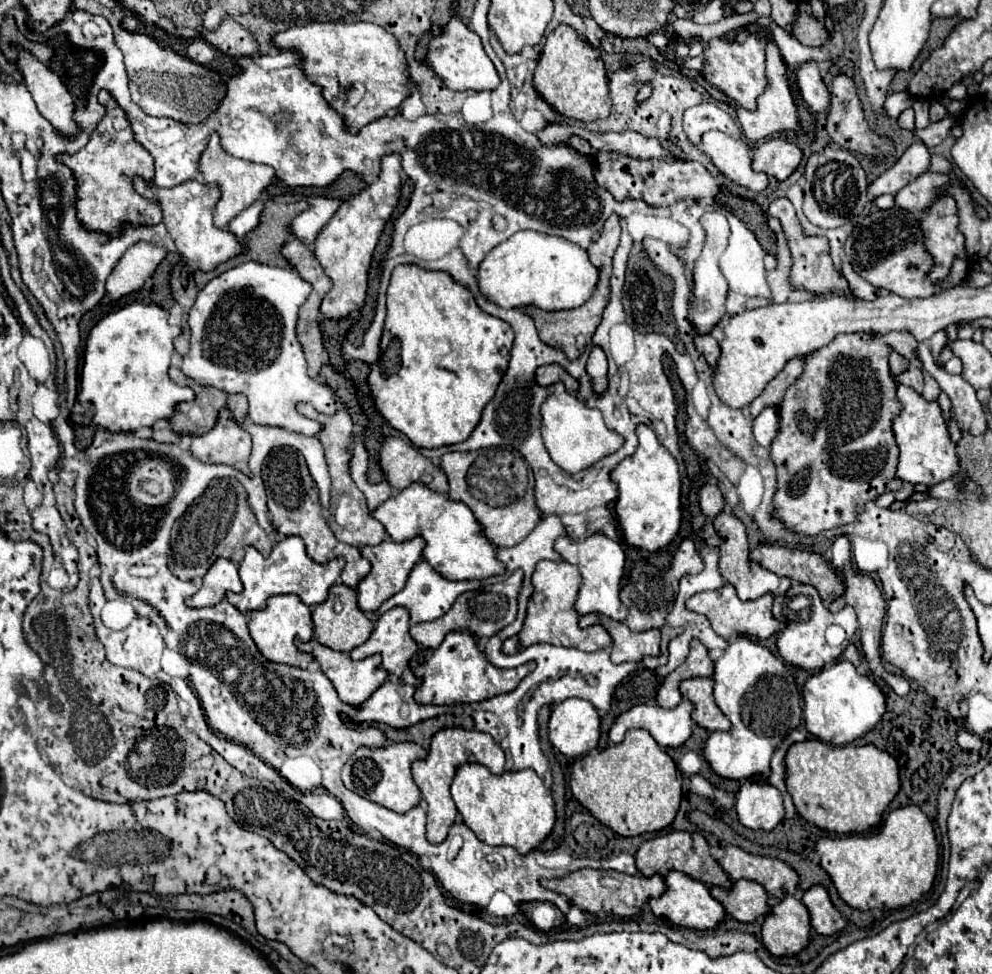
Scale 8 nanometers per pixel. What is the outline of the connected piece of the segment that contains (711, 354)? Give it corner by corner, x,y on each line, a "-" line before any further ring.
695,335
695,347
709,361
709,365
717,363
719,345
717,345
717,341
711,335

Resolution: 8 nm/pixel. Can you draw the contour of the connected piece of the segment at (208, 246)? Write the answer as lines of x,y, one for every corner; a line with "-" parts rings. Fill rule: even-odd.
133,179
133,187
141,197
153,199
159,203
163,211
163,223
167,227
167,233
175,241
177,251
185,257
185,263
191,269
199,271
211,271
219,263
235,257
241,253
241,245
235,235
231,235
227,229
217,229
213,227
213,209
215,203
219,201
219,187
215,185
205,185
199,181
187,181
171,189
159,189
155,185
143,183
143,179

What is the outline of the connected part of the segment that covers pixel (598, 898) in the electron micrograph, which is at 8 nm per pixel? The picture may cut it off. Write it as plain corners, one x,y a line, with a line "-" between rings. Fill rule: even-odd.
583,869
583,871
575,871
575,873
569,873
567,877
561,877
561,879
543,879
541,885
545,889
551,889
559,895
565,895
573,905
577,905
581,911
587,911
587,913
599,913
599,911
605,911
607,915
615,915
615,917
637,917
641,913
641,907
649,901
649,899
655,899
655,897
661,897
665,891
667,891
667,885
663,881
663,877
659,875
653,875
653,877
643,877
643,875
623,875
623,873
617,873
617,871
597,871
597,869
-
603,877
613,877
617,879
621,885
617,889
607,889
601,885
601,879

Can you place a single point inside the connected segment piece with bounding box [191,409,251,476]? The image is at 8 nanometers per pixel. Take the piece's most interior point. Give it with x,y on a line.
226,443

